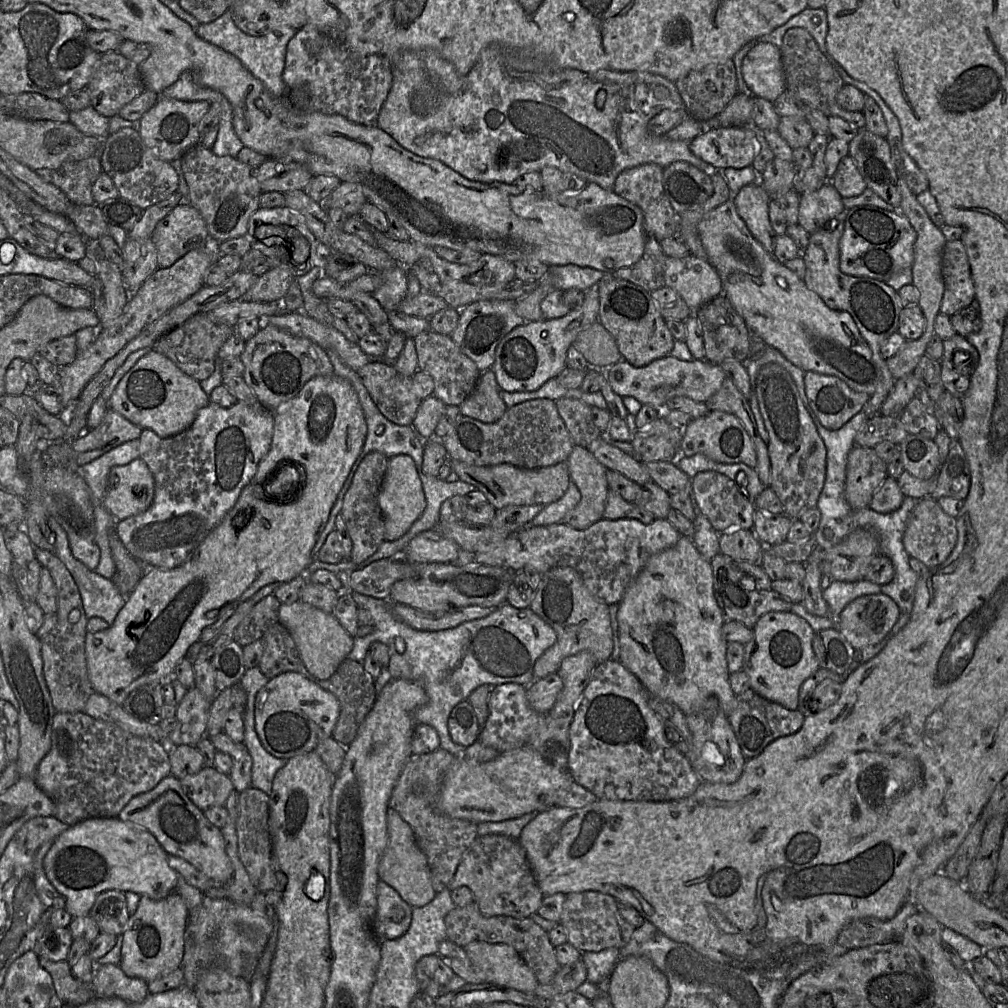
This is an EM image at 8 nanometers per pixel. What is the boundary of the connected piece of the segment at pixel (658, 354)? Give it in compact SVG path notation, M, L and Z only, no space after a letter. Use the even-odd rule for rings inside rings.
M605 275L597 283L597 289L598 321L615 339L622 359L634 367L643 367L653 360L670 356L675 339L649 291L610 275Z

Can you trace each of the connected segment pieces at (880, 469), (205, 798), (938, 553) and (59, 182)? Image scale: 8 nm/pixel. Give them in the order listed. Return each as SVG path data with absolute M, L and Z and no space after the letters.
M855 445L849 452L844 495L854 509L869 507L872 497L888 476L887 463L872 447Z
M204 766L198 773L179 780L183 791L201 811L212 806L225 806L234 790L229 776L214 767Z
M932 497L919 499L909 514L903 535L903 545L909 557L918 559L928 568L934 568L948 558L956 542L956 518L945 513Z
M97 154L83 160L67 161L50 173L50 182L59 188L73 204L94 205L92 187L102 167Z

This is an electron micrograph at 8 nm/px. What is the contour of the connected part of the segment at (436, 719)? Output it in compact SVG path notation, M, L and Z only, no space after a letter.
M504 603L496 607L486 617L464 622L457 627L440 631L422 631L412 635L411 638L403 635L395 635L393 646L388 645L391 654L395 654L389 660L388 670L392 679L405 679L416 681L423 685L428 695L428 701L415 709L413 719L415 724L429 724L433 726L440 737L440 748L450 752L455 757L463 755L468 760L488 762L496 758L499 752L478 742L478 740L466 748L456 744L449 732L448 719L453 708L461 701L468 700L470 694L481 685L498 686L508 683L517 683L525 687L534 681L534 665L537 659L546 649L556 641L554 629L543 621L530 608L516 608Z

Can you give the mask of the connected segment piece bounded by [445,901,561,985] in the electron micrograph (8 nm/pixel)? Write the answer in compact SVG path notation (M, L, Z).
M474 901L460 907L456 906L445 917L447 939L465 947L473 941L482 941L491 944L507 944L513 947L529 968L535 974L539 984L552 982L561 966L555 955L555 947L549 940L548 932L543 930L530 917L517 919L509 916L484 916Z

